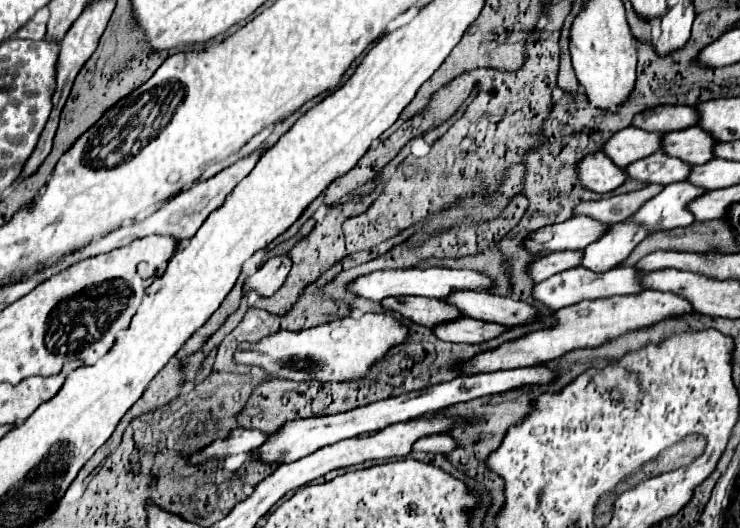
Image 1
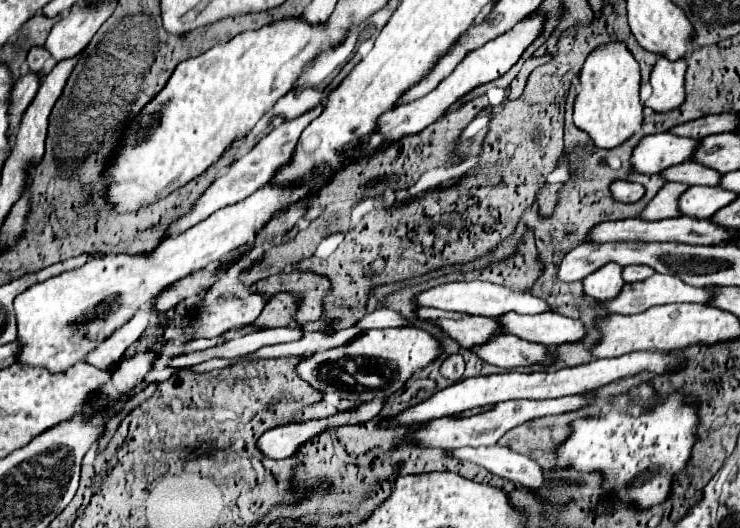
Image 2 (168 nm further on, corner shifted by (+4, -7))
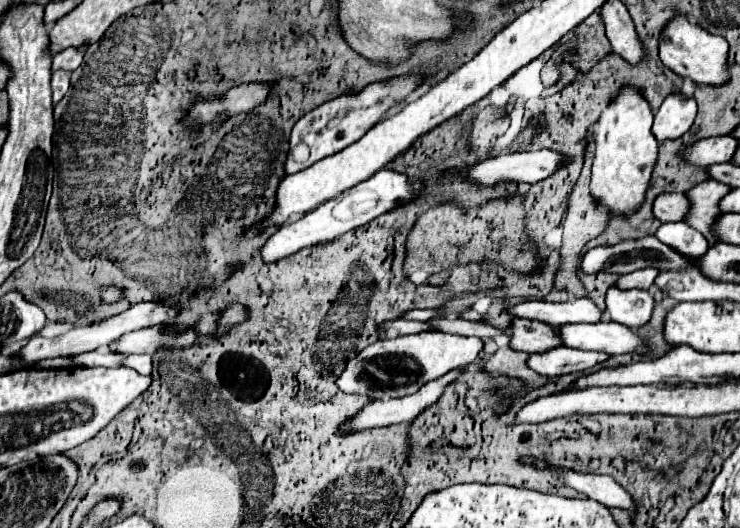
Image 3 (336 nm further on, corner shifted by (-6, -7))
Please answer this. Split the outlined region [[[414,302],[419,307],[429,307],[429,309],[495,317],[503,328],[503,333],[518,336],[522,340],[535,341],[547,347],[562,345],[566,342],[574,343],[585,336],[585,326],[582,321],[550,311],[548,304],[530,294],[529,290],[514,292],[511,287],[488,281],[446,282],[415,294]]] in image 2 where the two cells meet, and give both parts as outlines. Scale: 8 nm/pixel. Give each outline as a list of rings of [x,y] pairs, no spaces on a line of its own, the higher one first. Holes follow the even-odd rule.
[[[480,280],[446,282],[439,286],[428,288],[424,292],[415,294],[414,302],[419,307],[429,307],[429,309],[486,316],[489,318],[497,317],[507,312],[525,315],[550,311],[548,304],[544,303],[544,300],[541,298],[530,294],[529,290],[514,292],[511,290],[511,287]]]
[[[544,311],[540,314],[516,314],[507,312],[495,317],[503,333],[518,336],[522,340],[535,341],[543,346],[562,345],[576,342],[585,336],[582,321]]]

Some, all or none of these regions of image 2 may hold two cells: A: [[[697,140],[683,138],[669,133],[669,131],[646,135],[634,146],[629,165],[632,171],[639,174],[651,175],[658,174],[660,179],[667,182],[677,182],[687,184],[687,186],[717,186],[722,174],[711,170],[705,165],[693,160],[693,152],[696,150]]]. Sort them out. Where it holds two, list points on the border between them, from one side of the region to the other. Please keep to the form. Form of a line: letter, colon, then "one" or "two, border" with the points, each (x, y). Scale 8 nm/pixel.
A: two, border (692, 159), (668, 165), (658, 174)

